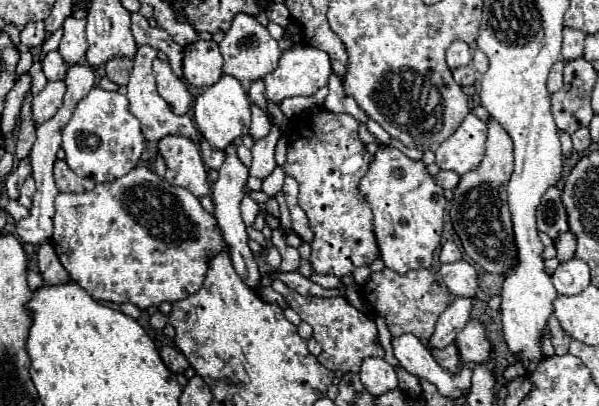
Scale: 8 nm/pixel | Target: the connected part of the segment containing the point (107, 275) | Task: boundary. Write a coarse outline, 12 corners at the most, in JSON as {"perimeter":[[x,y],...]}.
{"perimeter":[[144,165],[58,193],[52,245],[96,301],[190,297],[228,251]]}

